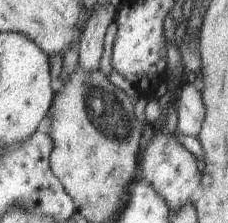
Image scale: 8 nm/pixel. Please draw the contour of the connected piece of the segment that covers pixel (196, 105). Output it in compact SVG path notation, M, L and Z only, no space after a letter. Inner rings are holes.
M186 83L181 87L177 105L177 128L189 137L196 137L201 131L206 109L201 99L201 89L192 83Z

